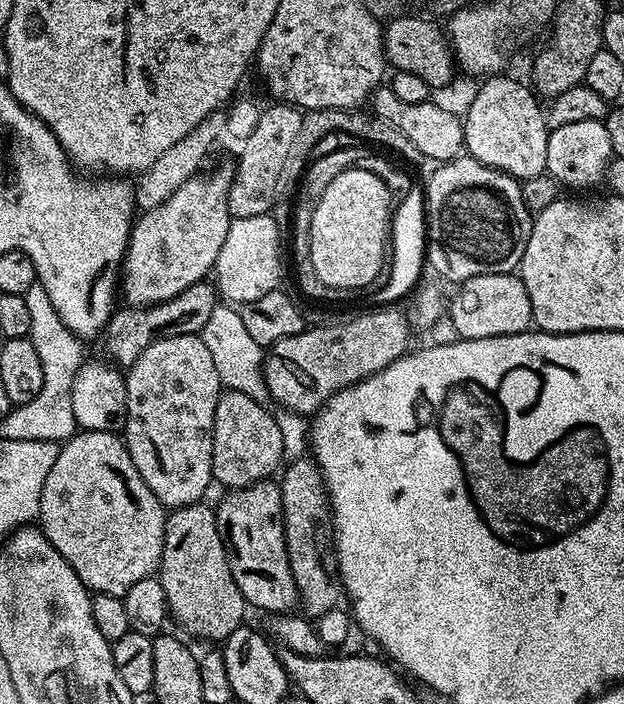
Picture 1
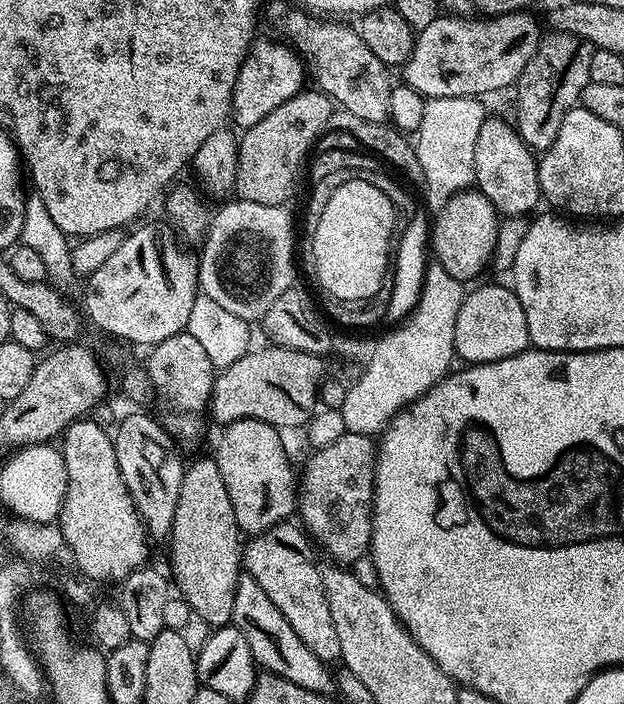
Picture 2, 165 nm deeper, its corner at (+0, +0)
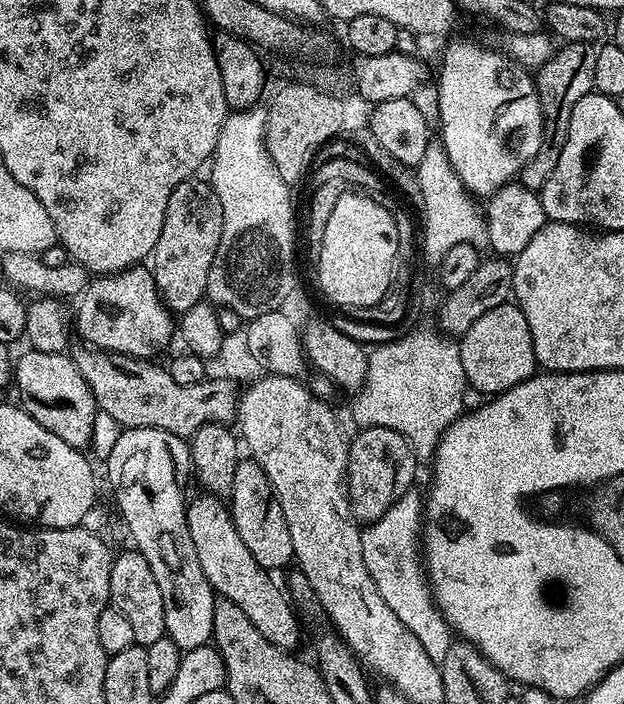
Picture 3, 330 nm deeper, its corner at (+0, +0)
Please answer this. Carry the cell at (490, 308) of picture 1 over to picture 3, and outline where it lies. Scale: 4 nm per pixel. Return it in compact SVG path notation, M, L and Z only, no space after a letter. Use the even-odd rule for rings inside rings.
M515 302L486 310L486 314L482 314L482 318L478 318L478 322L474 322L474 326L470 326L470 330L459 337L458 347L467 387L485 392L485 397L494 397L499 392L518 386L518 382L526 382L531 376L537 375L530 322L526 322L526 314Z

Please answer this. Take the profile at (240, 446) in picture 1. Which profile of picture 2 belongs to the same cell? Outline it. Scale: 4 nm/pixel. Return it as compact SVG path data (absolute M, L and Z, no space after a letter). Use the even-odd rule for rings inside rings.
M254 418L235 420L219 429L220 437L216 440L214 458L218 462L218 471L222 473L222 482L226 482L226 494L230 494L230 506L234 506L234 518L241 533L249 537L270 530L275 524L283 524L288 516L298 508L298 476L292 473L288 465L288 452L284 449L281 429Z

